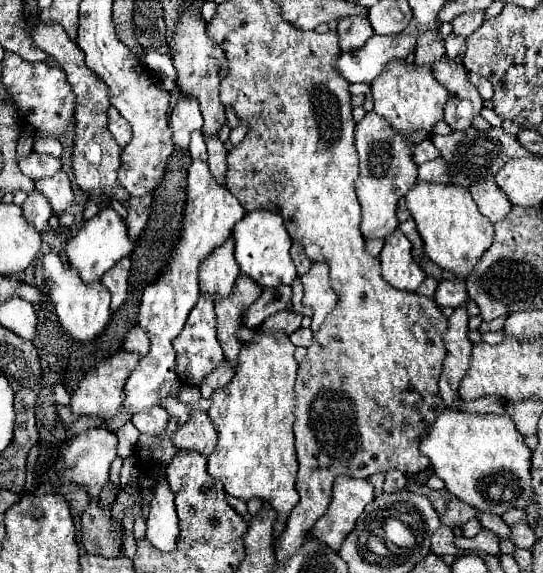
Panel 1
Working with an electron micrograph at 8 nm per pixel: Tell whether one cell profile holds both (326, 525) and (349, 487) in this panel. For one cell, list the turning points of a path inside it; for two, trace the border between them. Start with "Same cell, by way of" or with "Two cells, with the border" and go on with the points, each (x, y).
Same cell, by way of (334, 506)

